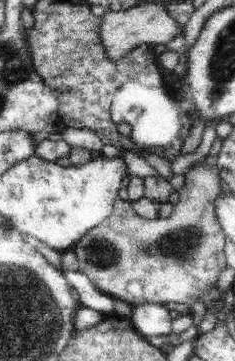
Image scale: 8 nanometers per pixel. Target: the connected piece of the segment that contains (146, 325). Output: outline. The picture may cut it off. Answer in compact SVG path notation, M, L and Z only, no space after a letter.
M144 303L132 307L132 322L140 333L149 337L167 336L172 331L169 309L165 304Z

